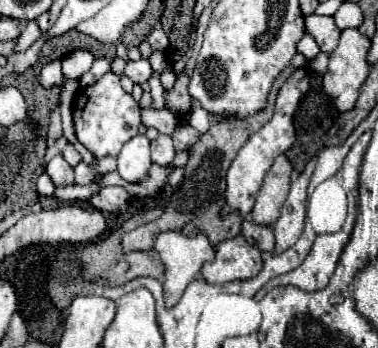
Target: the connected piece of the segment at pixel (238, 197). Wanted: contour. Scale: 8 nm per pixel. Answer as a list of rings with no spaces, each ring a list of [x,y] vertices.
[[[297,69],[285,83],[283,87],[279,89],[277,93],[277,101],[275,101],[275,111],[273,111],[273,119],[263,125],[257,133],[253,133],[247,143],[239,149],[237,157],[233,159],[229,171],[227,171],[227,189],[225,189],[225,207],[223,211],[237,211],[241,213],[243,217],[247,217],[253,209],[253,201],[255,201],[255,195],[267,175],[267,171],[271,169],[275,157],[279,157],[281,153],[285,153],[293,143],[295,143],[295,129],[293,129],[293,113],[295,113],[295,107],[299,103],[299,99],[307,93],[309,89],[309,75],[307,75],[307,69]]]

